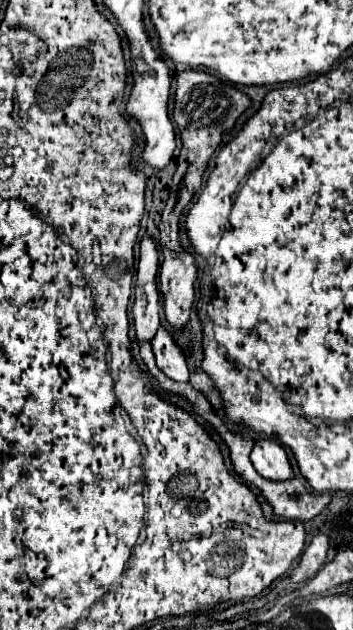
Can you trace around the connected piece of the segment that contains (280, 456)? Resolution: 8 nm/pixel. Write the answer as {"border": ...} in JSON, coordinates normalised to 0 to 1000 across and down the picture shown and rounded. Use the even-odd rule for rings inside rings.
{"border":[[[762,695],[728,698],[711,714],[711,733],[745,759],[762,759],[762,762],[830,759],[830,746],[813,730],[813,717],[779,698],[762,698]]]}

